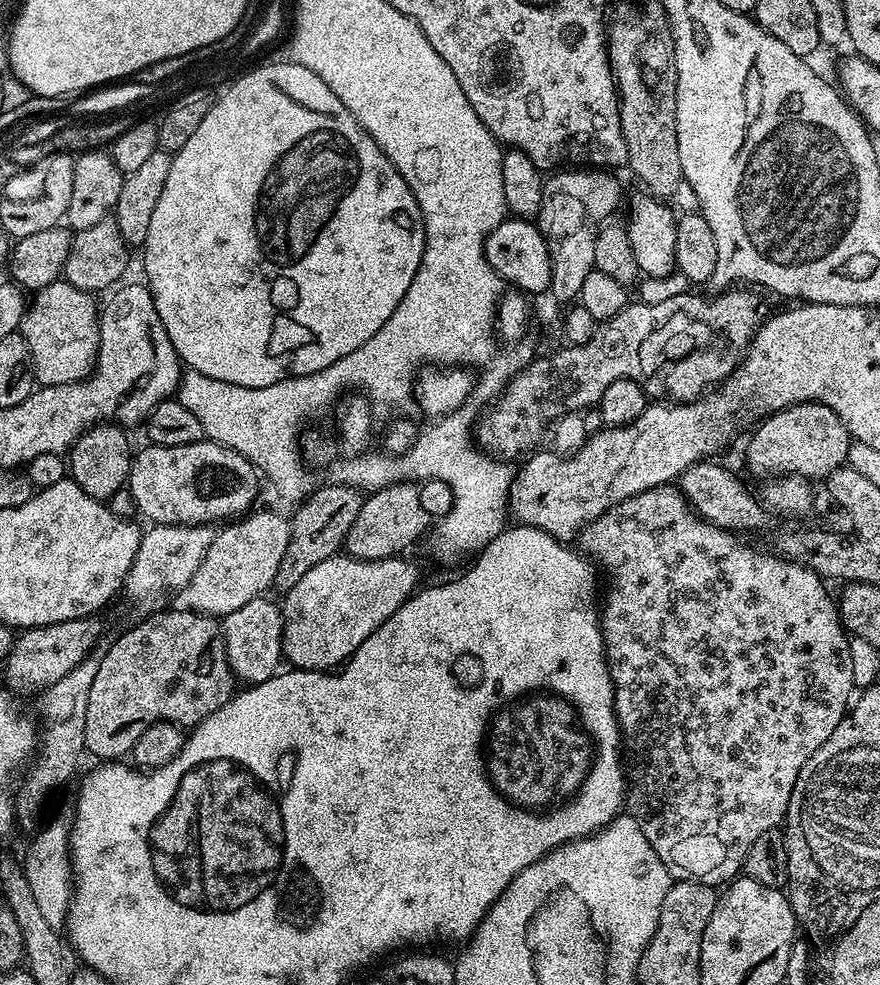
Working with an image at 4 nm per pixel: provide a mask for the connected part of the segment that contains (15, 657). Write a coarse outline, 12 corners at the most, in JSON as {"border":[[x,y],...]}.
{"border":[[95,615],[25,628],[2,661],[13,693],[66,678],[101,643]]}

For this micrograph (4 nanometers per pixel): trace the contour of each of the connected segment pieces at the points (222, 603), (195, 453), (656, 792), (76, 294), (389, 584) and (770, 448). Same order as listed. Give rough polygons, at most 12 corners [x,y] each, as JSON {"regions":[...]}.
{"regions":[[[255,512],[221,527],[186,589],[223,618],[275,585],[292,526]],[[205,438],[133,455],[126,487],[148,522],[243,517],[261,473]],[[660,484],[585,524],[636,821],[713,886],[848,715],[814,570]],[[61,278],[19,327],[40,386],[75,384],[100,355],[97,297]],[[400,556],[318,562],[282,600],[293,669],[336,670],[421,583]],[[825,404],[765,415],[752,472],[826,478],[854,444]]]}

